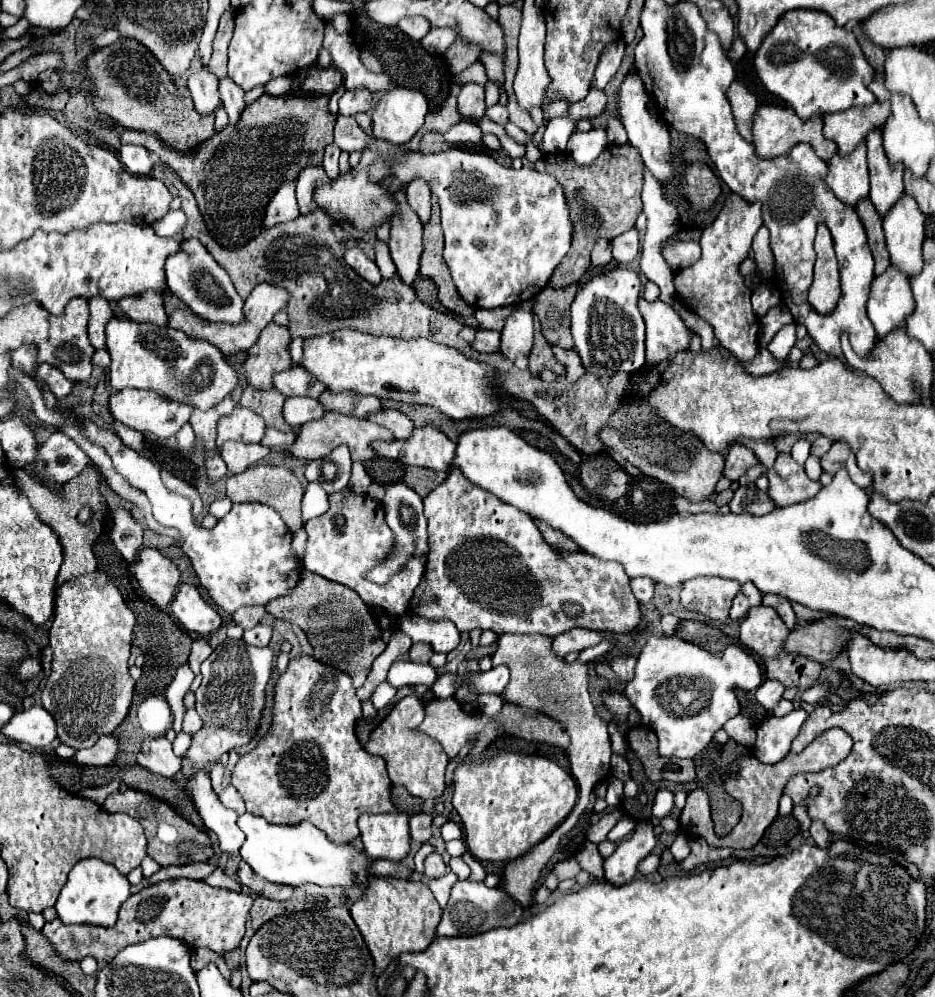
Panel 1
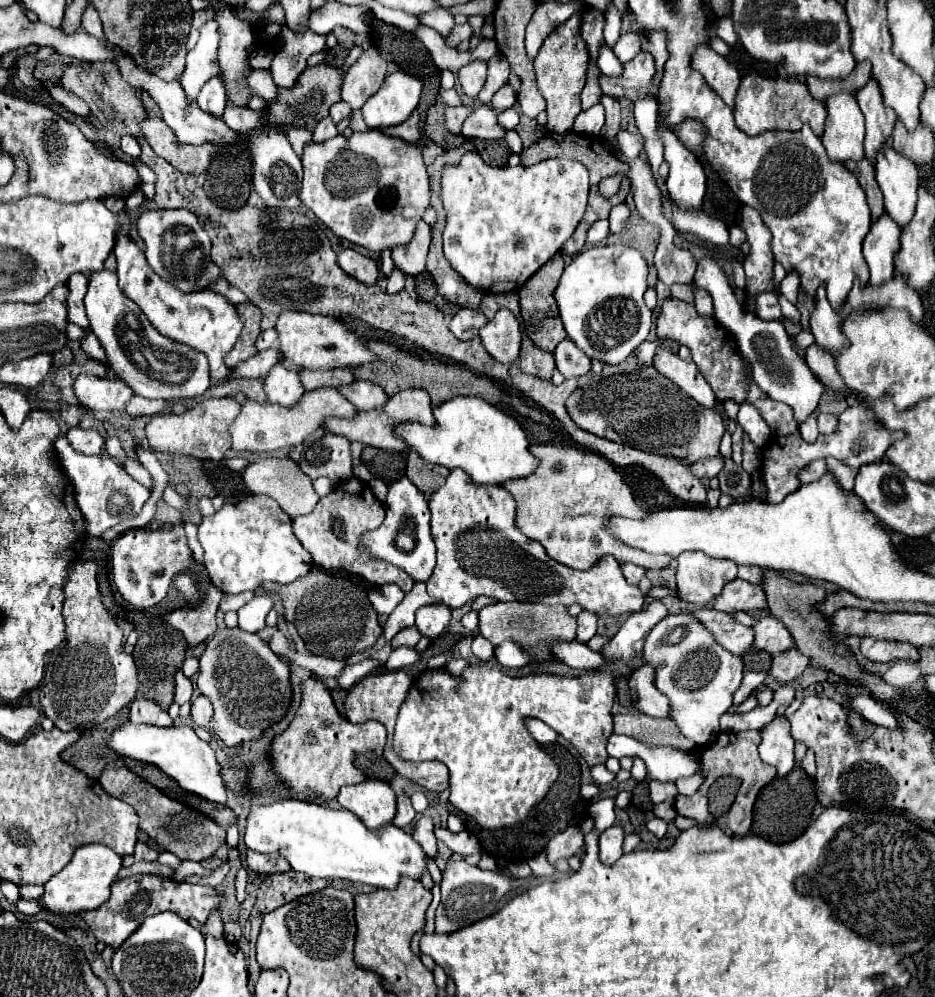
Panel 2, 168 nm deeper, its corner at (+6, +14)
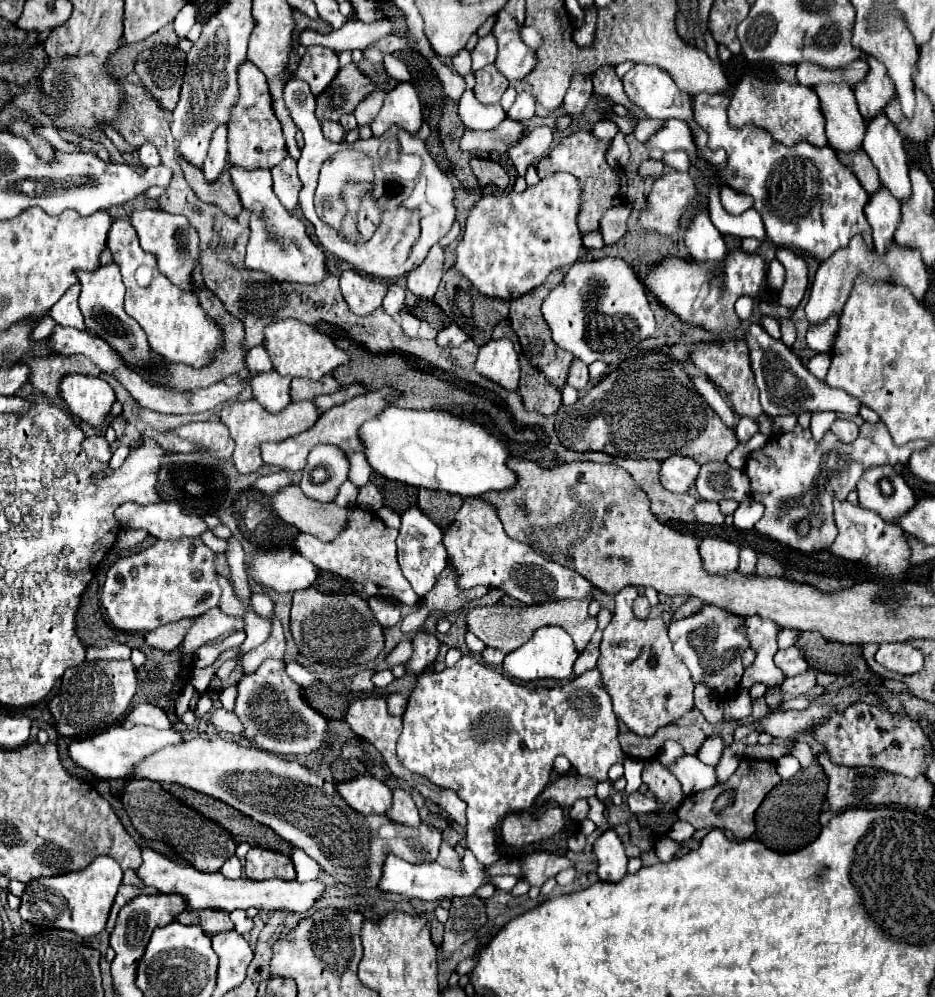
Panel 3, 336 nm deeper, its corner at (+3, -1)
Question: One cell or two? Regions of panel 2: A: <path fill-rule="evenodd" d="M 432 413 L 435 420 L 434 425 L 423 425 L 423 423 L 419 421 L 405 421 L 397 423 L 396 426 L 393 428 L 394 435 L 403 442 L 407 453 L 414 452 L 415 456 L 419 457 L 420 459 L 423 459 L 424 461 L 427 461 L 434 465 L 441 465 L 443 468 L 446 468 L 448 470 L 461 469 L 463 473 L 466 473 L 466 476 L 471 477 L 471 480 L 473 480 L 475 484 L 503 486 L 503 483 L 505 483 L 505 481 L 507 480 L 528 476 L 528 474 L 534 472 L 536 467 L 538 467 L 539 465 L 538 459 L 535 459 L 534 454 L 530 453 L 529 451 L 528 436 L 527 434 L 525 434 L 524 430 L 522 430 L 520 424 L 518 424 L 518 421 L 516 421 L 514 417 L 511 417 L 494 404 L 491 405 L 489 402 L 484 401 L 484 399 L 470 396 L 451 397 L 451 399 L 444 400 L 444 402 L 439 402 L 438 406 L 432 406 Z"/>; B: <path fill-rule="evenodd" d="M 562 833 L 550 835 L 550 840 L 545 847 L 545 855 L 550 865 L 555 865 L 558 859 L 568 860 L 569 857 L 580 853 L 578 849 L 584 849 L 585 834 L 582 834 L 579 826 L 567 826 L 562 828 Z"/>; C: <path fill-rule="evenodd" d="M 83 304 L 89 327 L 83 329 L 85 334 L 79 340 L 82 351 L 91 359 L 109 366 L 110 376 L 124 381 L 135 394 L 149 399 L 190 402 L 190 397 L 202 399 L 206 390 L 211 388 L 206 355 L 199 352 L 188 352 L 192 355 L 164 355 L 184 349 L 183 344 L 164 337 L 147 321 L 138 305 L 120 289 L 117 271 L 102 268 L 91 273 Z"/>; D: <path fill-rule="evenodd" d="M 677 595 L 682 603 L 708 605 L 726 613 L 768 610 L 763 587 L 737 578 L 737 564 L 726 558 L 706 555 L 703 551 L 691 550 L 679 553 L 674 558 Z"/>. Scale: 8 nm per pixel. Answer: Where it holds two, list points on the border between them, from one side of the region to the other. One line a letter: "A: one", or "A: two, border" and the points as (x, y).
A: one
B: one
C: two, border (89, 325), (101, 343), (108, 357), (109, 365)
D: two, border (737, 578), (730, 580), (723, 587), (711, 602), (711, 605)

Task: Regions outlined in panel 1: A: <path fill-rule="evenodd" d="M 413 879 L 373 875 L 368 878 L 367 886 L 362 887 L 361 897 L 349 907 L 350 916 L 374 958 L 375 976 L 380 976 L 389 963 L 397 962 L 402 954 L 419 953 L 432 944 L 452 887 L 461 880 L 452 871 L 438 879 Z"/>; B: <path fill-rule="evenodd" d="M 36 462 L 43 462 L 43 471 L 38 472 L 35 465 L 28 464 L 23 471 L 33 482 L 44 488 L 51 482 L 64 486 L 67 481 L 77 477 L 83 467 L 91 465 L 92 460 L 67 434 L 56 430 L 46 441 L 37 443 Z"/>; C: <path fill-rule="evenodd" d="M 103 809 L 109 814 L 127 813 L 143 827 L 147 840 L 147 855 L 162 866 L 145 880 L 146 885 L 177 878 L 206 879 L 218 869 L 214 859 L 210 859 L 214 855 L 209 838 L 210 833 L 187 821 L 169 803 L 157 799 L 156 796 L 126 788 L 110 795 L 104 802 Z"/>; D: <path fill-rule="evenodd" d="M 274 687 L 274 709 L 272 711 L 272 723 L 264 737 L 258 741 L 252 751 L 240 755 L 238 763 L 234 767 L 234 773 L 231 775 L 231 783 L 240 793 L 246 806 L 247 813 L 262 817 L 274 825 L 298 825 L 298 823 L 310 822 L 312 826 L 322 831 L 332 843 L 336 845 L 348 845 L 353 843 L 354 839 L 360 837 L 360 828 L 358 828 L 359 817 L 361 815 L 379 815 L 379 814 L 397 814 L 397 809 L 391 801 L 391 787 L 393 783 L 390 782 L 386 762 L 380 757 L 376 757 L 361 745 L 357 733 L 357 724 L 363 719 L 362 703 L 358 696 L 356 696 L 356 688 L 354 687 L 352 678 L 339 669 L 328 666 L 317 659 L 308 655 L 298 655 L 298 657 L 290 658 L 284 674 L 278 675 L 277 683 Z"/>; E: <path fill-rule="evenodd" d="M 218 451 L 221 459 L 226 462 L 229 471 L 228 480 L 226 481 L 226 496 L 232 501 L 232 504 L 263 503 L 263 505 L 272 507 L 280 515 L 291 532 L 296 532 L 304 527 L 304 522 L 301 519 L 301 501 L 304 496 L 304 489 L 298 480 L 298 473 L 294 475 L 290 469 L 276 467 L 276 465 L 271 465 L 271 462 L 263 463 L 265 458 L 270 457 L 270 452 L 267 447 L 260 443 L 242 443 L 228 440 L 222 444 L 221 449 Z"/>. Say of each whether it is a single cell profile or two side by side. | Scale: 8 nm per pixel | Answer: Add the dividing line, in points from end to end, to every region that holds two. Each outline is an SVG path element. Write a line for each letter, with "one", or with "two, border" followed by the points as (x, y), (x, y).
A: two, border (426, 881), (433, 897), (442, 908)
B: one
C: two, border (210, 859), (193, 863), (162, 866)
D: one
E: two, border (262, 463), (257, 462), (240, 472), (229, 474)

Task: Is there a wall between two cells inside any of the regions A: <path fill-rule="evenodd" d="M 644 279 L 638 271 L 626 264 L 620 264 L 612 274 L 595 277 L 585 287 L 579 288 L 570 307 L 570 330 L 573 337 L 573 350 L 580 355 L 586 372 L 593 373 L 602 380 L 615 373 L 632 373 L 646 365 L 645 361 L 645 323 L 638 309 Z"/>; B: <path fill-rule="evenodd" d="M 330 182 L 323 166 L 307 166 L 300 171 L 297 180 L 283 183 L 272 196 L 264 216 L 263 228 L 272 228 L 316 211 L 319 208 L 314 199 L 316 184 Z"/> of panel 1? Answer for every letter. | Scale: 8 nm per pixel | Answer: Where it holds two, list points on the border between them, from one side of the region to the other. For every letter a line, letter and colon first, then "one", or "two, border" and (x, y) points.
A: one
B: two, border (296, 180), (294, 190), (300, 214)

